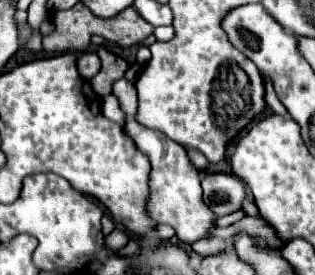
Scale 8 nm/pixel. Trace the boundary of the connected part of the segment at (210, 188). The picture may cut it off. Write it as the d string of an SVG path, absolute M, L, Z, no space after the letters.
M208 173L202 179L202 189L204 189L204 203L218 217L238 211L246 199L246 185L236 175Z

